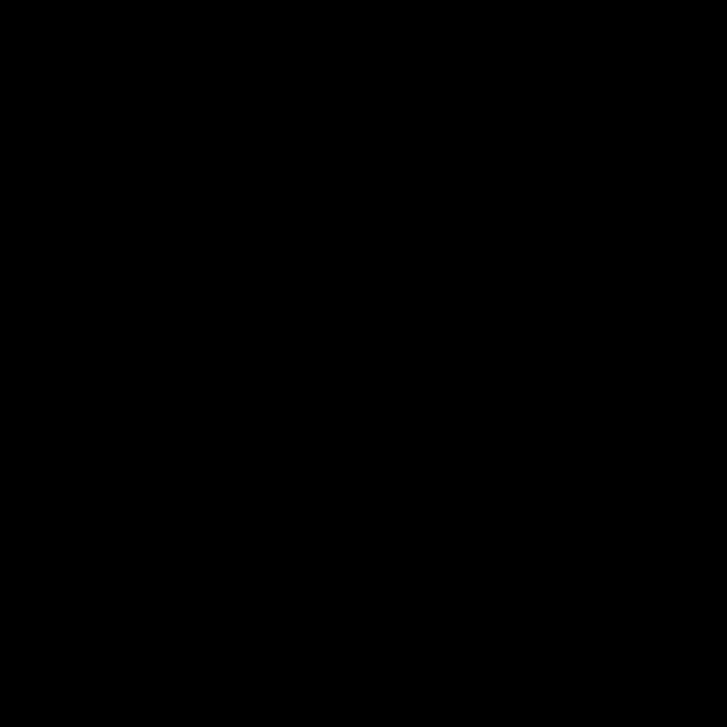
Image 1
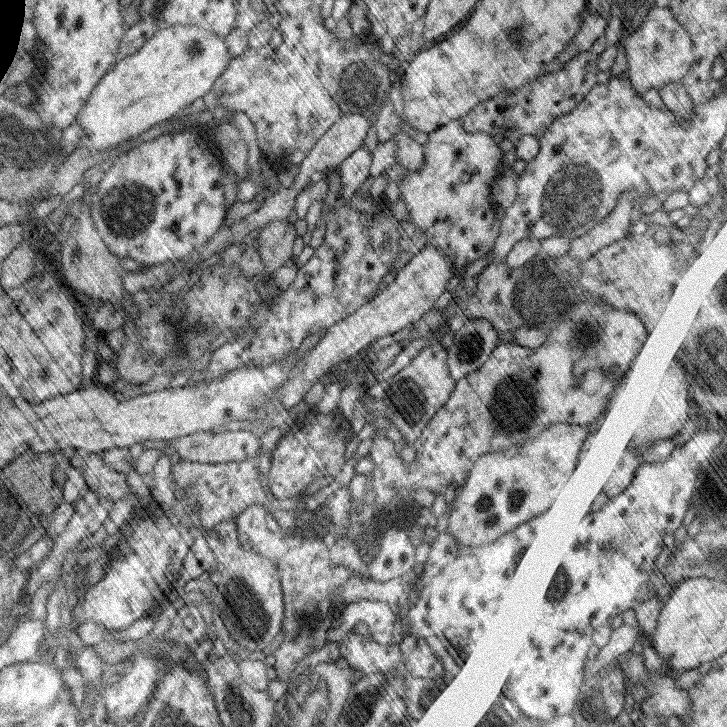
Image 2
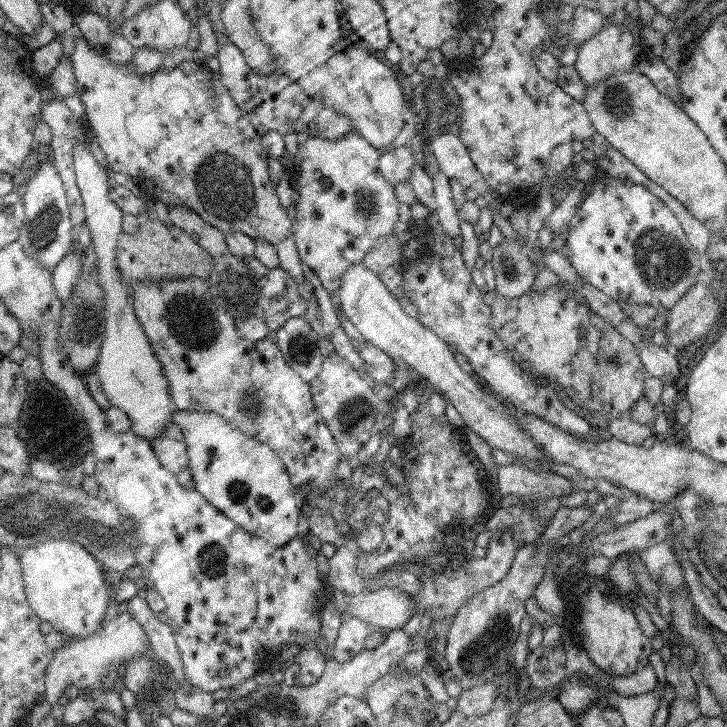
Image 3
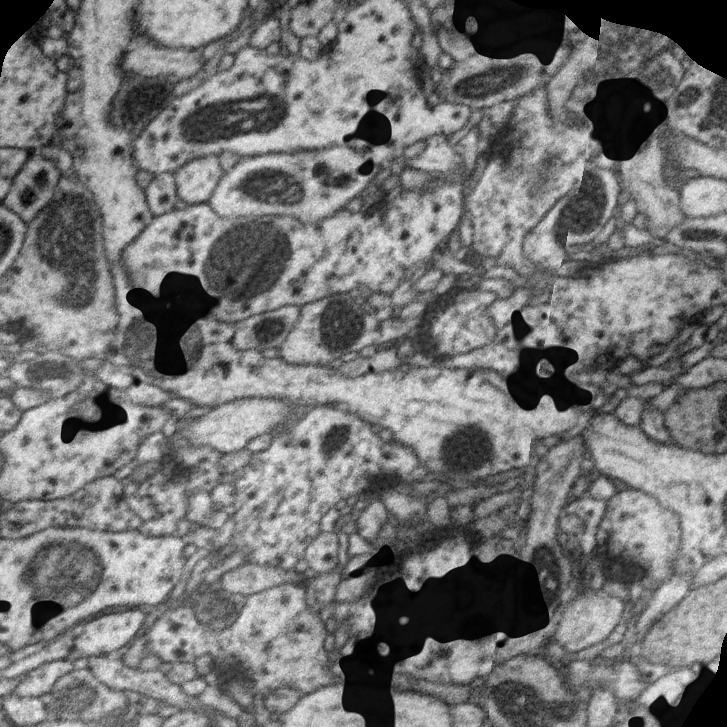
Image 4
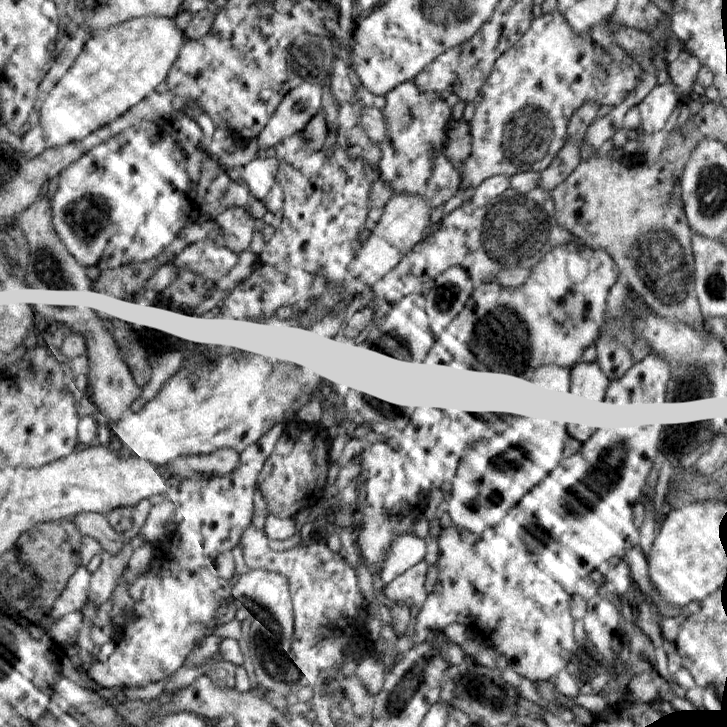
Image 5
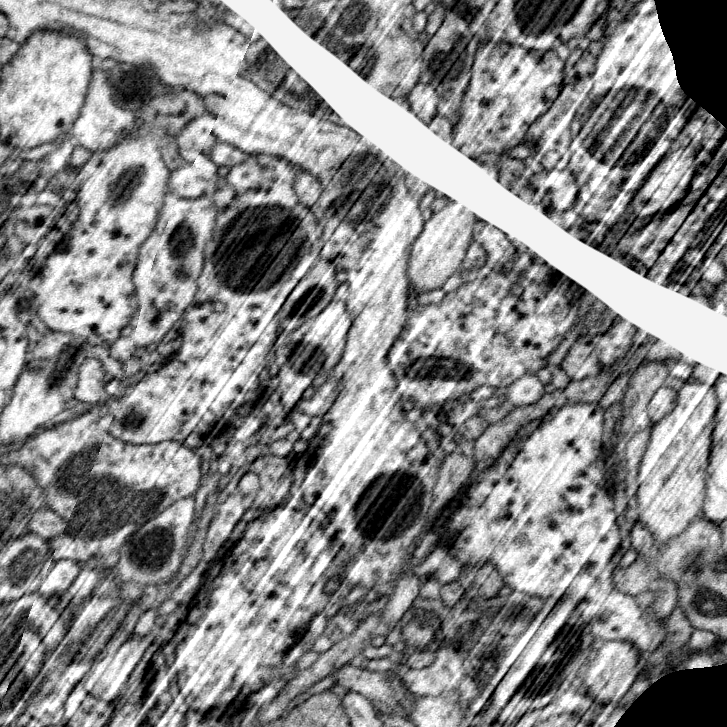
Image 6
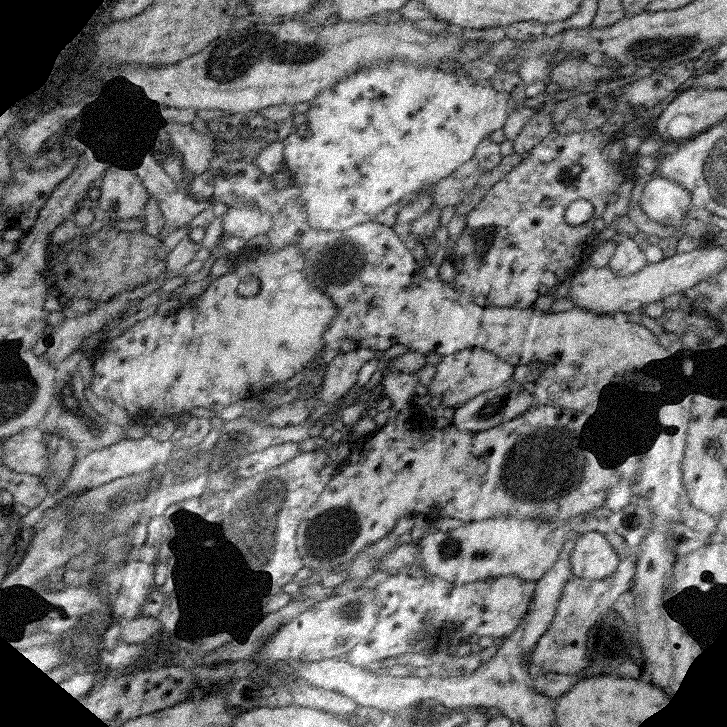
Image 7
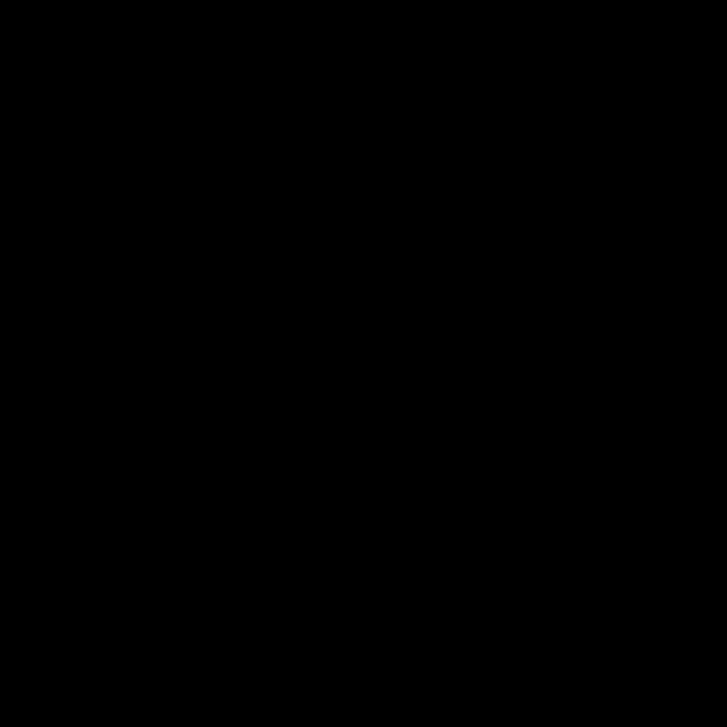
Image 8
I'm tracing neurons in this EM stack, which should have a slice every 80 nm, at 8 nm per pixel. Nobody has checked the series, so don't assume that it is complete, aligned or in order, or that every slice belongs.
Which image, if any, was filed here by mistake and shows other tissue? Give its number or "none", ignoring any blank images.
none

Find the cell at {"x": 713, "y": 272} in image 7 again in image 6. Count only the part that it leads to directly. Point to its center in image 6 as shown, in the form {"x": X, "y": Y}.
{"x": 437, "y": 253}

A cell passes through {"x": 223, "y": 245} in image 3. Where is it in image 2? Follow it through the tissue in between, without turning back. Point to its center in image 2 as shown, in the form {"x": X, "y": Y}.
{"x": 615, "y": 228}

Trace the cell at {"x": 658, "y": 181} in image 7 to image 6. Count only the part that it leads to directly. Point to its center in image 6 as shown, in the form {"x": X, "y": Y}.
{"x": 555, "y": 189}

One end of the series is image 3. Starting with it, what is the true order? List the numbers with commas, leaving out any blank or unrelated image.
3, 2, 5, 4, 6, 7

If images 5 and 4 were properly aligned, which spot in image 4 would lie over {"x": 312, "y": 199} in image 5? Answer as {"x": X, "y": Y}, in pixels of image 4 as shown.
{"x": 301, "y": 501}

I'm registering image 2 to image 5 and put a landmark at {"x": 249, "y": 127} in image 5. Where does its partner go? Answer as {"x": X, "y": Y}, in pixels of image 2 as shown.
{"x": 299, "y": 149}

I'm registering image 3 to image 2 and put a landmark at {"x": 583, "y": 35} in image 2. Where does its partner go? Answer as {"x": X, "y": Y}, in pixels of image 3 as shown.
{"x": 231, "y": 24}

